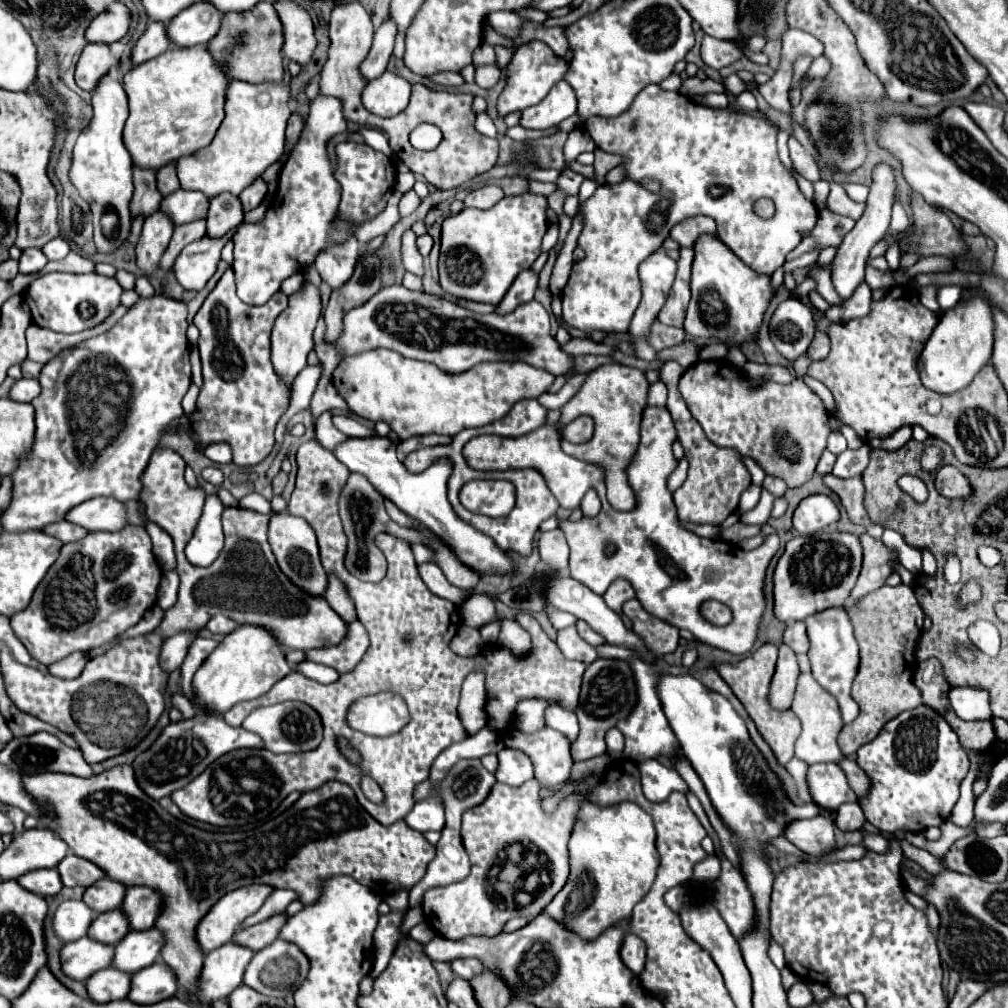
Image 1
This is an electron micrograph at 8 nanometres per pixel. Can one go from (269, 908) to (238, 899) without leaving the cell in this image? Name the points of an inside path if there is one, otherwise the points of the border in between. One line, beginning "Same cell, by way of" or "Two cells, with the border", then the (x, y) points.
Two cells, with the border (241, 928), (248, 917), (256, 914), (261, 909), (261, 906), (274, 889)

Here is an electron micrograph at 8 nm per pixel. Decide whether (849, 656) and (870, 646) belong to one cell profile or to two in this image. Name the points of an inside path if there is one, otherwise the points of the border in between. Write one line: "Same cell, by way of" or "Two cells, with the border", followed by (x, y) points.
Two cells, with the border (844, 607), (853, 625), (854, 635), (860, 650), (858, 674), (851, 688), (853, 700), (857, 702), (860, 710)

